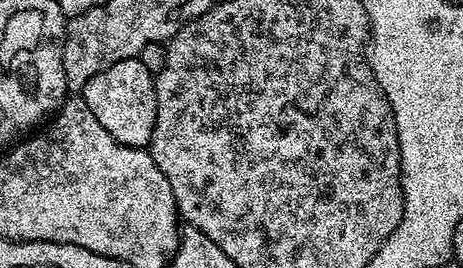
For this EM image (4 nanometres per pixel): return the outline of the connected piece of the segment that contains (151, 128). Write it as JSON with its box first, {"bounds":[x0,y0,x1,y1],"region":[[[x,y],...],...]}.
{"bounds":[80,57,157,147],"region":[[[140,57],[119,60],[119,64],[111,64],[111,68],[103,68],[80,90],[80,97],[85,99],[87,108],[91,108],[95,120],[115,136],[115,140],[124,146],[148,147],[151,136],[155,132],[155,112],[157,97],[155,96],[155,74]]]}

